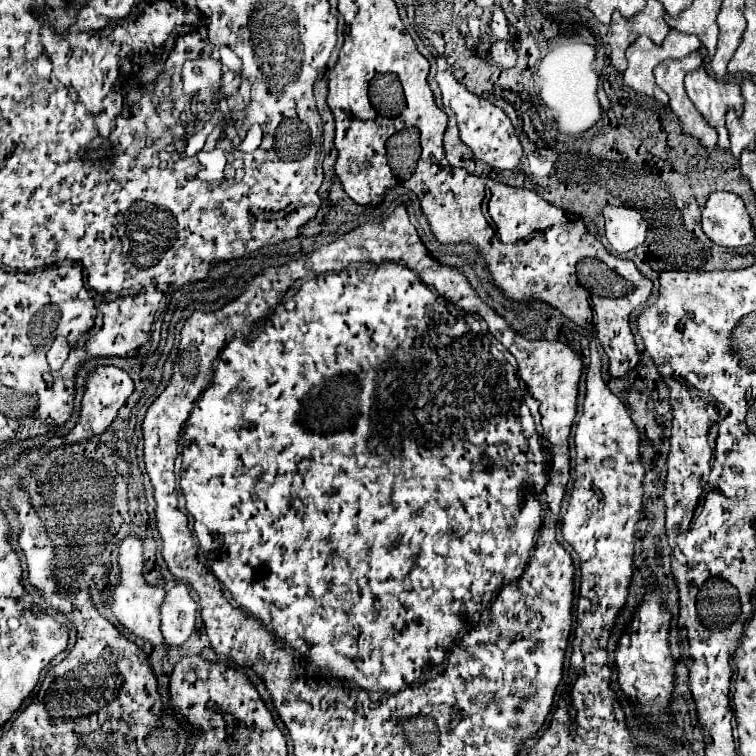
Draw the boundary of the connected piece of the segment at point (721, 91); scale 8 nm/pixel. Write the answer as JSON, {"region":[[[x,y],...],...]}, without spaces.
{"region":[[[701,66],[699,70],[687,74],[685,92],[687,92],[689,100],[695,104],[695,108],[703,114],[703,118],[711,124],[711,128],[717,130],[717,134],[719,134],[717,148],[727,150],[729,136],[727,136],[727,128],[725,128],[725,116],[729,110],[733,110],[739,116],[739,112],[743,108],[739,84],[715,80]]]}

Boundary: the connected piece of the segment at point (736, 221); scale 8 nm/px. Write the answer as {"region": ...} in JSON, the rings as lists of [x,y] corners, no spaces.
{"region":[[[713,192],[703,206],[701,228],[719,246],[753,244],[755,232],[743,200],[733,192]]]}

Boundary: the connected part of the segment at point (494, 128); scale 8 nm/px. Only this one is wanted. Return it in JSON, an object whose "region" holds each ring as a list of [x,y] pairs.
{"region":[[[437,56],[437,76],[435,78],[437,78],[437,84],[443,92],[443,104],[455,112],[461,140],[471,148],[473,156],[487,162],[491,168],[513,170],[519,164],[523,148],[521,148],[519,138],[515,136],[515,130],[513,130],[507,114],[501,108],[495,108],[491,102],[467,92],[465,86],[461,86],[453,78],[451,66],[445,62],[443,56]]]}

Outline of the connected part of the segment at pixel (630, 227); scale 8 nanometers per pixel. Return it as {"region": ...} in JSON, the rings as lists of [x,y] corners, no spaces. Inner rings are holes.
{"region":[[[605,206],[603,208],[605,216],[605,230],[607,230],[607,240],[611,242],[613,250],[617,254],[637,248],[647,236],[647,222],[643,216],[625,206]]]}

